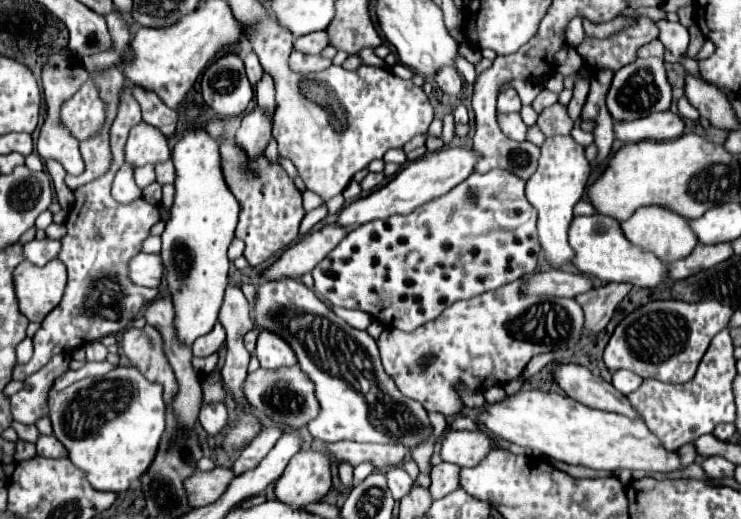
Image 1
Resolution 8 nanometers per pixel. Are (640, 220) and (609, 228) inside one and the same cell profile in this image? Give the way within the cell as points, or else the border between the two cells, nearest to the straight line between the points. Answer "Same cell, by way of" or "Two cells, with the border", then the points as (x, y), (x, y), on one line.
Two cells, with the border (621, 223), (622, 232), (624, 232), (626, 238), (632, 244), (649, 249), (650, 252), (654, 252), (656, 256), (669, 263)

